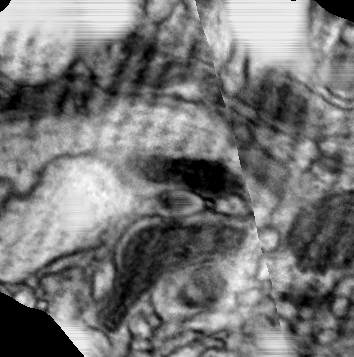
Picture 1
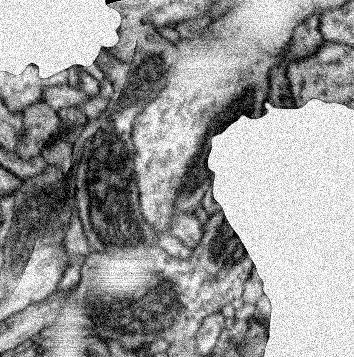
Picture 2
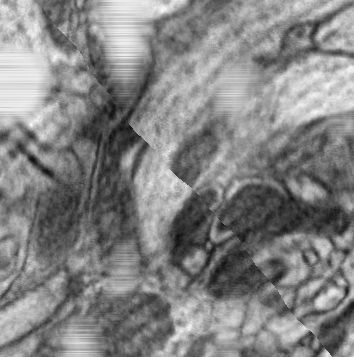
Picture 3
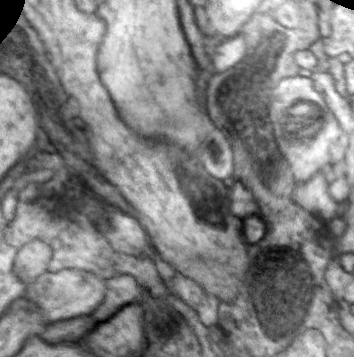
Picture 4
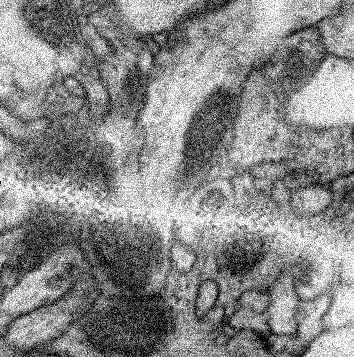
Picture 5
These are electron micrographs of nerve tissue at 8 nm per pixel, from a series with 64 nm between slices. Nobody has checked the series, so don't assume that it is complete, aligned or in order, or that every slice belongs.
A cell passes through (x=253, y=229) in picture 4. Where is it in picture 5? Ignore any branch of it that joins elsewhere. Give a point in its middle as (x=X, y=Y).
(x=183, y=260)

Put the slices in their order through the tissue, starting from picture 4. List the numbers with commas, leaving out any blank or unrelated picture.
4, 1, 3, 2, 5

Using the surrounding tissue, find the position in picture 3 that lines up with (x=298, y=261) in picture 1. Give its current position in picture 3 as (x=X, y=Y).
(x=168, y=321)

